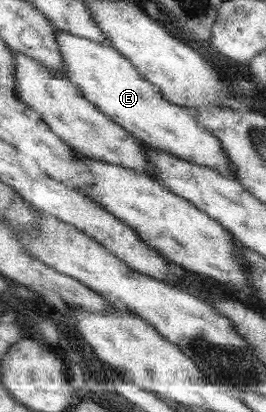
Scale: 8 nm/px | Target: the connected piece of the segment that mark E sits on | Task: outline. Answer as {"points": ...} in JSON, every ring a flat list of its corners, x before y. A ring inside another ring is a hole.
{"points":[[61,29,58,30,57,42,60,42,61,52,64,54,64,67,68,70,68,79,80,87,84,97,99,108,101,113,113,118,115,123,121,124,121,127,129,133,137,135,143,144,153,150,173,154,193,164,209,166,209,168,220,171,222,175,237,178,236,168,230,161,229,152,225,151,221,138,217,138,214,132,207,131,201,126,199,118,197,118,198,112,189,107,169,102,169,99,166,99,161,92,161,87,149,82,125,54,121,54,111,45,93,42,88,38]]}

